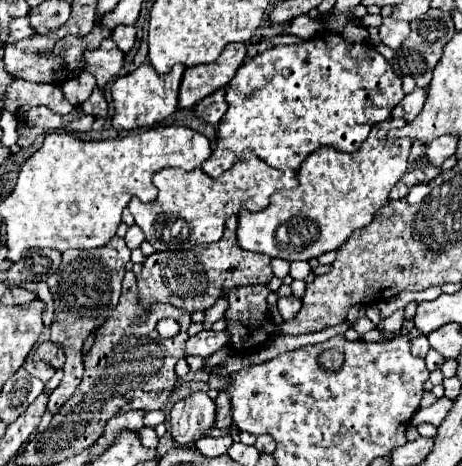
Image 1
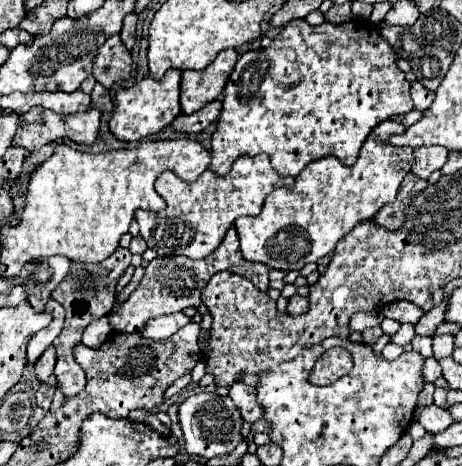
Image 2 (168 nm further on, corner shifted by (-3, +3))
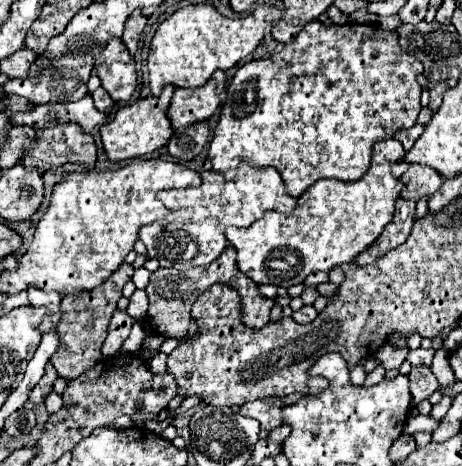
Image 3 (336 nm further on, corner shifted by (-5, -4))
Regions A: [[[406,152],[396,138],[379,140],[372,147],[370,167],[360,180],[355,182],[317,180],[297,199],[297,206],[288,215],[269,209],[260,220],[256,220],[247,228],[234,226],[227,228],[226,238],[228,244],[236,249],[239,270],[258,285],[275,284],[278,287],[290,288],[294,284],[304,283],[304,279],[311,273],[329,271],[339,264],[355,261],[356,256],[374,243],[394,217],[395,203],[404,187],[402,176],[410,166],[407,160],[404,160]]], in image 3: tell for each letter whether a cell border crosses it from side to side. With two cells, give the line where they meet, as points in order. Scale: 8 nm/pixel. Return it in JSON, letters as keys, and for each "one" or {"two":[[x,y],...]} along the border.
{"A":"one"}

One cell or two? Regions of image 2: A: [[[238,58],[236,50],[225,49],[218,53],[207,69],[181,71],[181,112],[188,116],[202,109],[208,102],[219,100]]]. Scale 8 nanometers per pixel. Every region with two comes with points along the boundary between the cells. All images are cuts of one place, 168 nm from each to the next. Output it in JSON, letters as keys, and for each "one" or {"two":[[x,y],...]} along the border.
{"A":"one"}

